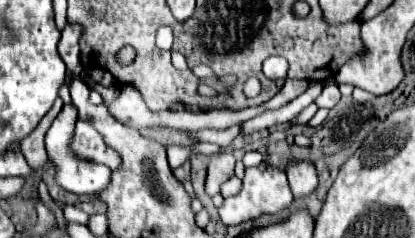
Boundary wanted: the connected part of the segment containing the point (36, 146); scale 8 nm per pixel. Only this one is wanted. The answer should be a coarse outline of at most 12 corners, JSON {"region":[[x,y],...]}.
{"region":[[57,98],[20,149],[32,169],[46,165],[44,135],[63,108]]}

